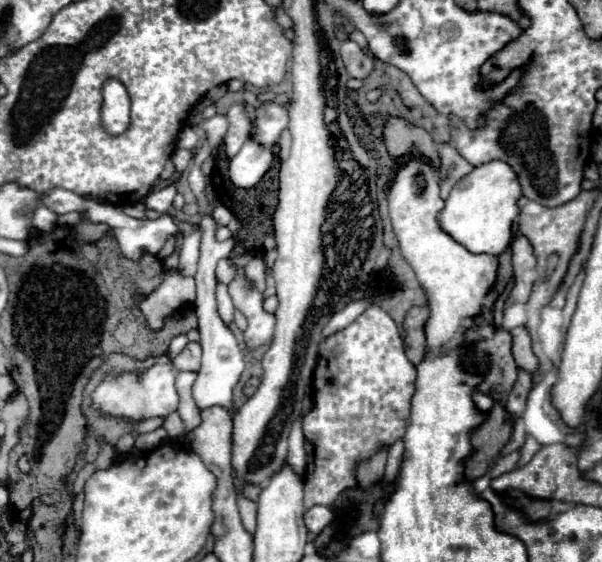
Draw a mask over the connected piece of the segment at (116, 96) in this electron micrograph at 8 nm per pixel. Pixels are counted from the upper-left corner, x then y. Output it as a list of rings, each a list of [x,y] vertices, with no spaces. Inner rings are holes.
[[[106,79],[102,85],[100,119],[108,135],[122,135],[130,127],[130,97],[118,79]]]

